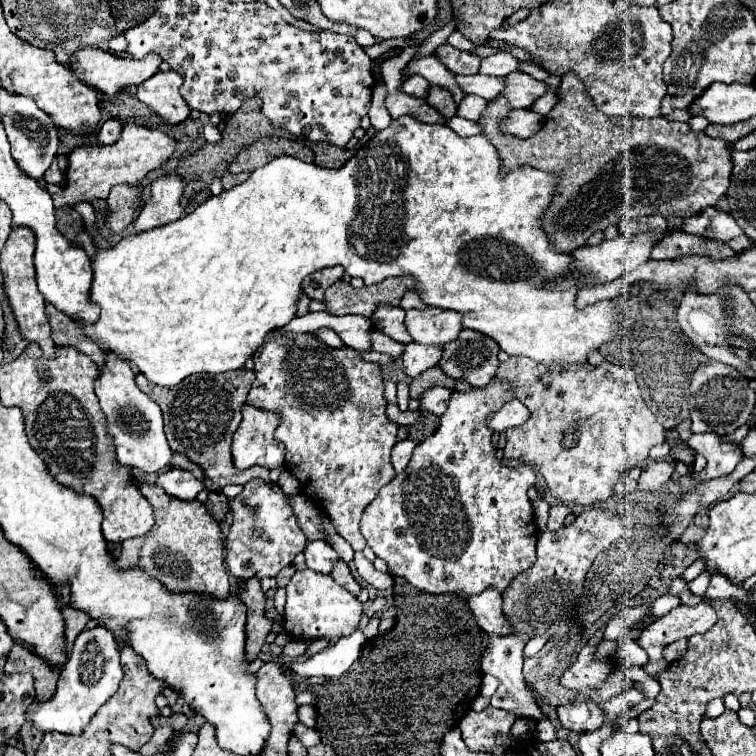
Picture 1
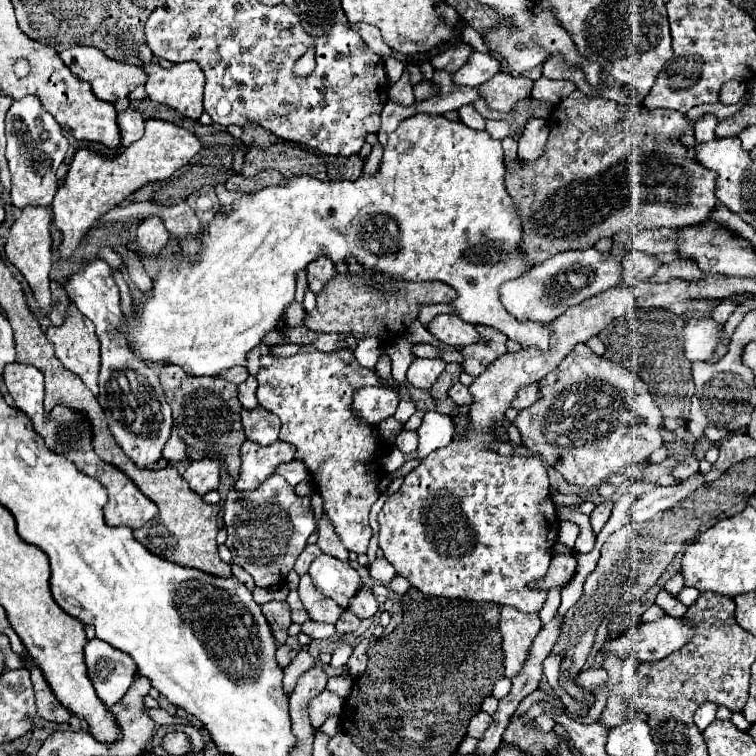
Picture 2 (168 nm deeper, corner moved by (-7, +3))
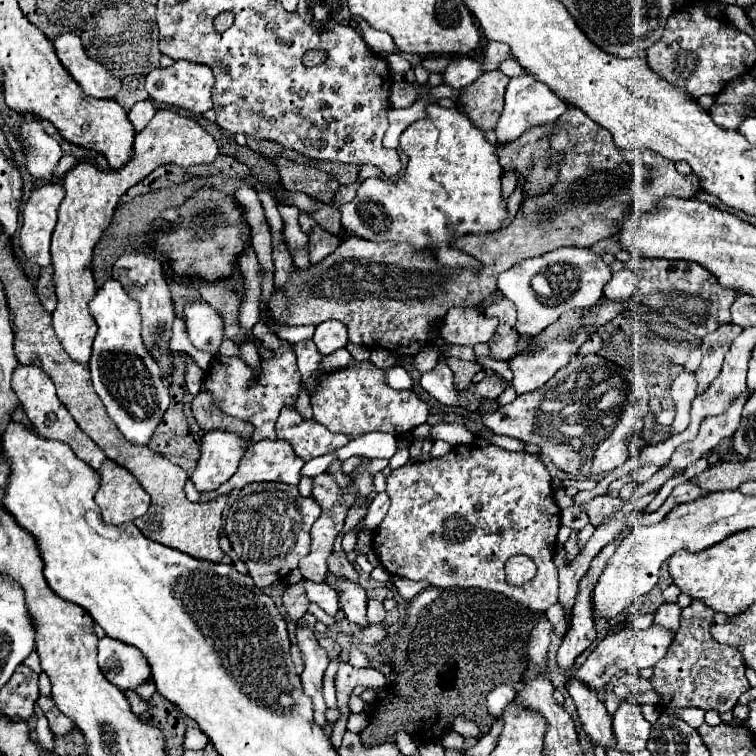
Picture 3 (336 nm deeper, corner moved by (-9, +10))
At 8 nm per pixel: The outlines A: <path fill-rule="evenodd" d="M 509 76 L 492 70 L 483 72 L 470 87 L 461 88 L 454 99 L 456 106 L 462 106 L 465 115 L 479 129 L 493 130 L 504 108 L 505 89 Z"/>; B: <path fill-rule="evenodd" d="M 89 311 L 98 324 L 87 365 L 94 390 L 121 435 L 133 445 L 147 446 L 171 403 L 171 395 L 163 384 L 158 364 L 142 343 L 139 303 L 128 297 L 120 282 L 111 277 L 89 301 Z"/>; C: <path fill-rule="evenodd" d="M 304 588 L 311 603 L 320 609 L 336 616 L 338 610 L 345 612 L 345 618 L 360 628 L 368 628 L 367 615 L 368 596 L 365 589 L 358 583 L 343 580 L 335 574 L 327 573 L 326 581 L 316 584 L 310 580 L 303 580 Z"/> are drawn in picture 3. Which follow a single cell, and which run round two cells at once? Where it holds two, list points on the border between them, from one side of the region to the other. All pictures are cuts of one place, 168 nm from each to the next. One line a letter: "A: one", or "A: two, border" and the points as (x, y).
A: one
B: one
C: two, border (326, 580), (338, 594), (338, 604), (341, 607)

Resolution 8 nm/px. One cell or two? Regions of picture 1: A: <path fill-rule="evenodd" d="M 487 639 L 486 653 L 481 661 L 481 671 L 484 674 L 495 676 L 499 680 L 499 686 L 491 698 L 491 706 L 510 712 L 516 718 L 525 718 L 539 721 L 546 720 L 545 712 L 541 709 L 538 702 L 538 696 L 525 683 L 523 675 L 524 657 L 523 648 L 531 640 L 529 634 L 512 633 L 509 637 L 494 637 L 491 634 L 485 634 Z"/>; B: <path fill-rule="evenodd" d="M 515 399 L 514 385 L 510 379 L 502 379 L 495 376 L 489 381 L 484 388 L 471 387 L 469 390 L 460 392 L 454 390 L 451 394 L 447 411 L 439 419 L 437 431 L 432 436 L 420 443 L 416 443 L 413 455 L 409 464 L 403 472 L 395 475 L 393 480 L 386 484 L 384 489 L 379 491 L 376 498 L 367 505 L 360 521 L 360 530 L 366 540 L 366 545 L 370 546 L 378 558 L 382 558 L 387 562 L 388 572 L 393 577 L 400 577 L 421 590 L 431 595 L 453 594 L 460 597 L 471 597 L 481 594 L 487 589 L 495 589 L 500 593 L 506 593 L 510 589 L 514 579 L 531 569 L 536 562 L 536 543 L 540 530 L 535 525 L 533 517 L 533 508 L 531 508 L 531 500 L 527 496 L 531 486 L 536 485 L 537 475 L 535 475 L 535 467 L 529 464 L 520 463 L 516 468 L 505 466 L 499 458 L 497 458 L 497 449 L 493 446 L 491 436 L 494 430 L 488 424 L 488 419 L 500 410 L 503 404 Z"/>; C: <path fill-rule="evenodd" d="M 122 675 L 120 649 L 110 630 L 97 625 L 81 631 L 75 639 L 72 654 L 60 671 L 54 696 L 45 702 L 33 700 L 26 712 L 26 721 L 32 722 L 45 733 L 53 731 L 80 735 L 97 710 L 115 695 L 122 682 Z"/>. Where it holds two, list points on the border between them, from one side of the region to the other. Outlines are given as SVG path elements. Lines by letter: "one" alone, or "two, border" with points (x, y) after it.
A: one
B: one
C: one

